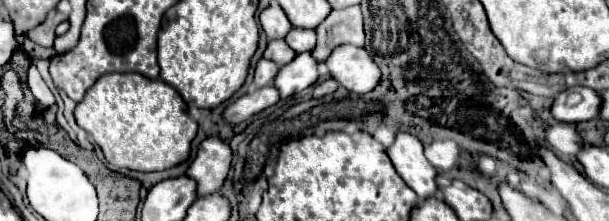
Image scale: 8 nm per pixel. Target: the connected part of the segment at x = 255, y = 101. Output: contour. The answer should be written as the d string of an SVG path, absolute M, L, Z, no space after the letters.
M273 85L257 89L253 93L247 93L247 95L239 97L235 103L231 103L225 109L225 119L229 123L241 123L241 121L249 119L251 115L261 113L269 105L275 105L277 101L279 101L279 95L277 95L277 89Z

